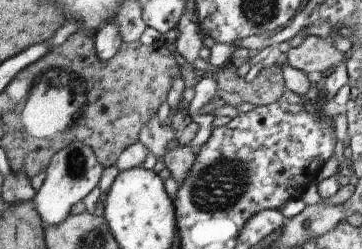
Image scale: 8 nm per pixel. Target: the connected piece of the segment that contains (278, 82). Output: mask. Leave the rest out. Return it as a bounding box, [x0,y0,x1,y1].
[200,61,286,114]

